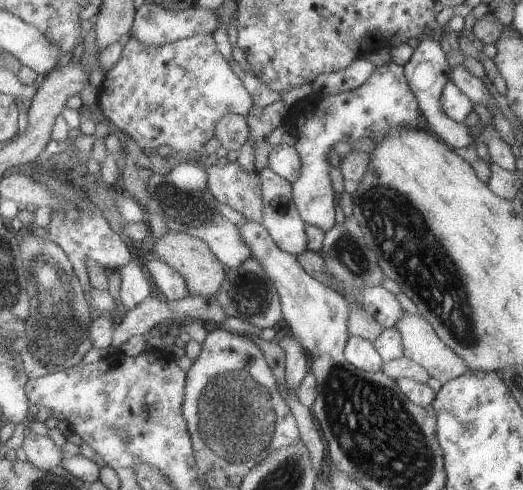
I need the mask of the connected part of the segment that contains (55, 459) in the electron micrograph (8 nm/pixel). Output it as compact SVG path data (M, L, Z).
M36 432L26 434L22 448L27 460L41 470L52 472L66 458L64 451L60 450L50 436L42 436Z

